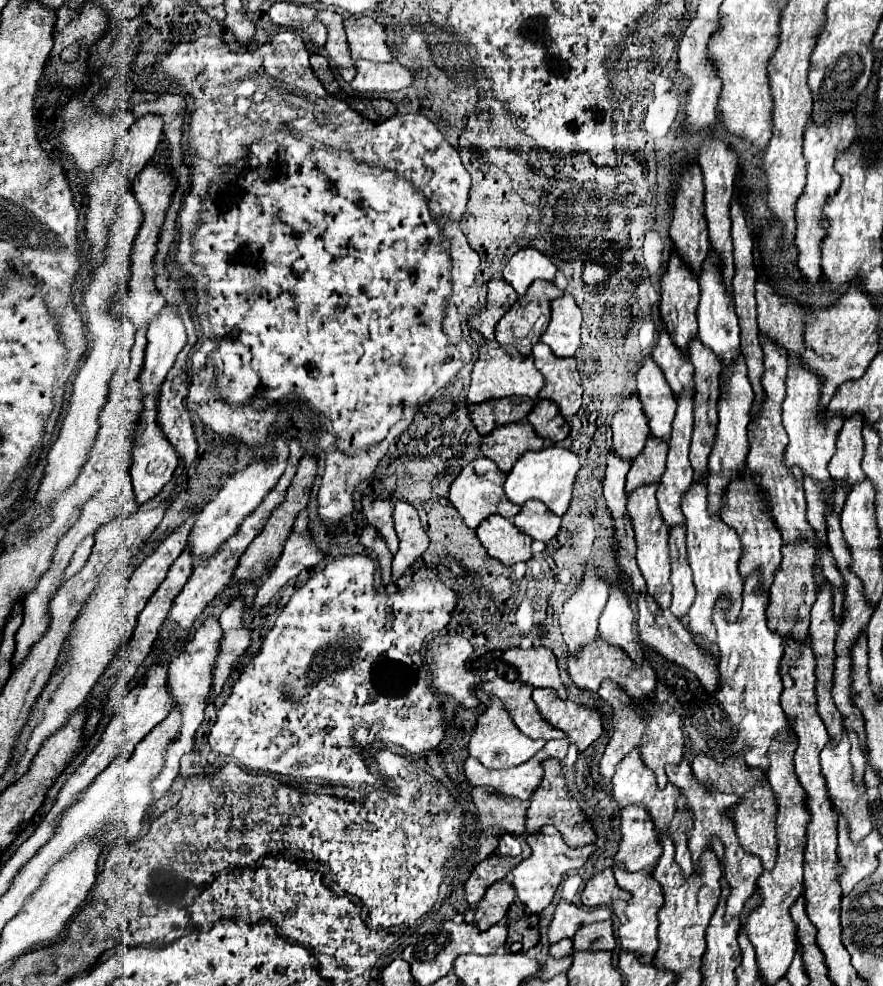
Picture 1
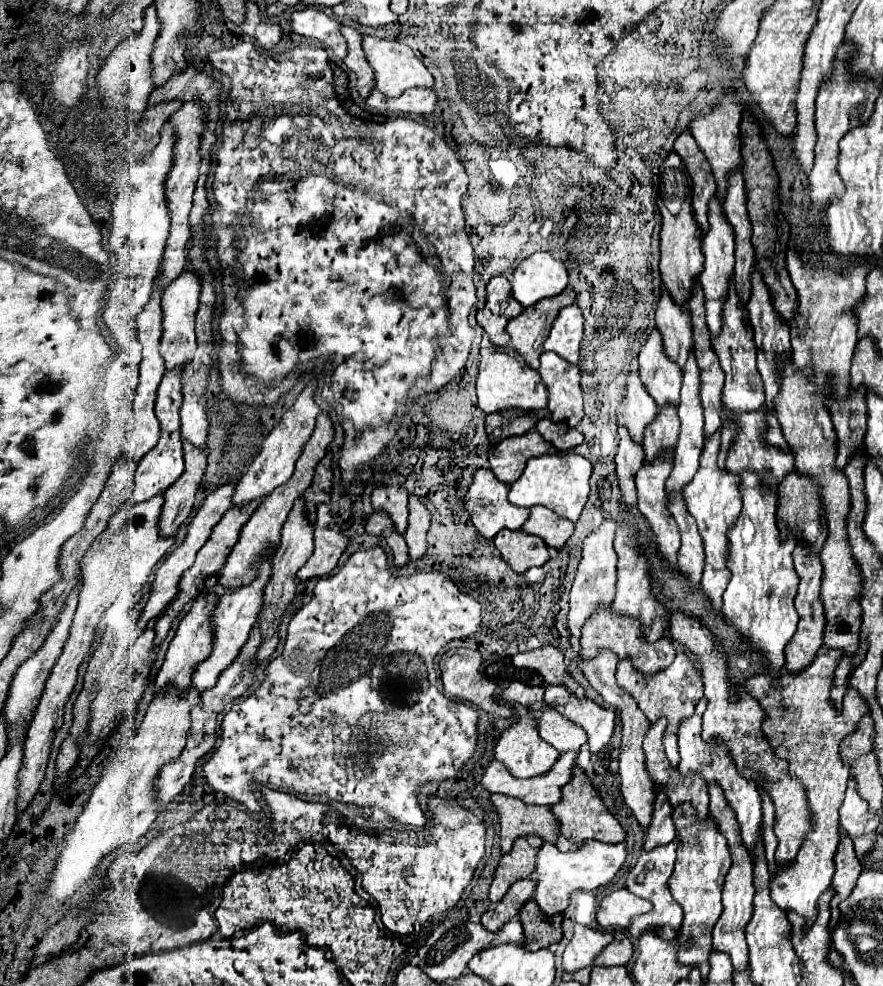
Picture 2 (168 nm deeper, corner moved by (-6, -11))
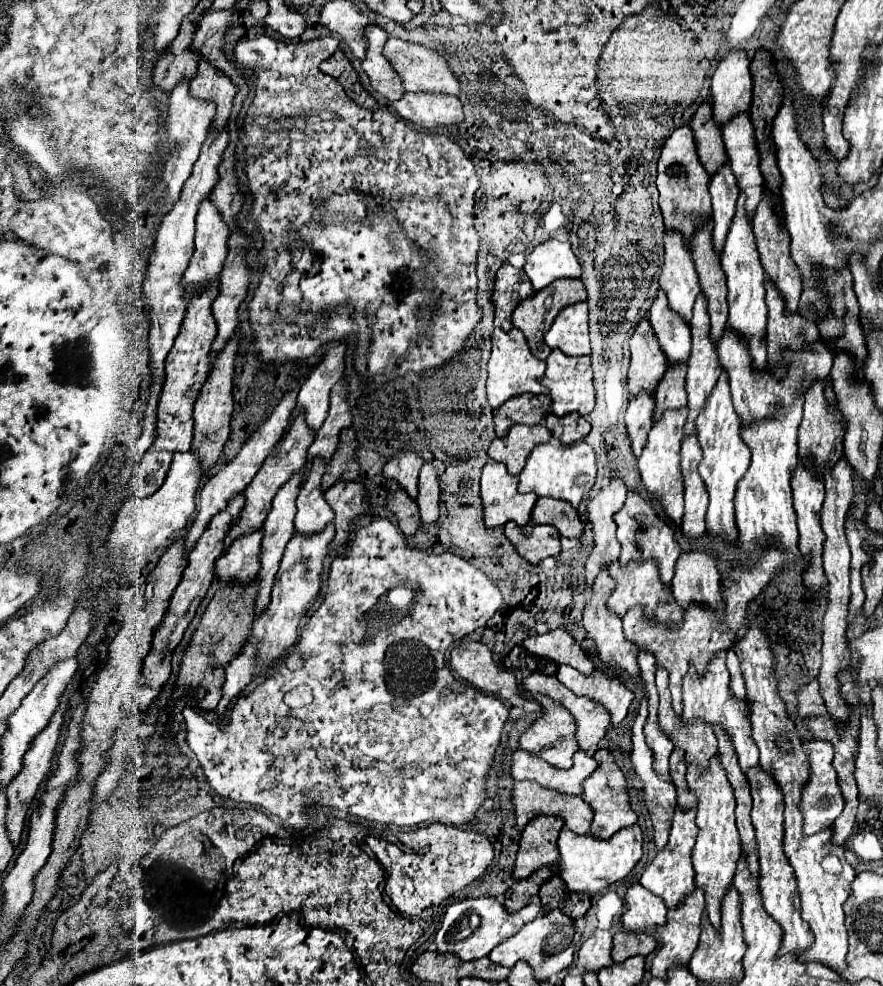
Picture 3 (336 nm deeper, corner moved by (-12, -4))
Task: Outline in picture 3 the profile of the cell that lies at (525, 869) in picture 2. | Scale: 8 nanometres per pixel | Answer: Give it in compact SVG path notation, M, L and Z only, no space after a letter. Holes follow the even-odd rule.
M539 817L529 823L519 841L519 851L511 877L515 881L529 877L543 865L557 861L557 837L563 821L557 817Z

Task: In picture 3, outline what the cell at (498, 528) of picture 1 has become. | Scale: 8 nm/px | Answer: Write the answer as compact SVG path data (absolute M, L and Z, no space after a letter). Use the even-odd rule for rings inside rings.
M509 521L505 527L505 537L515 545L517 553L531 565L537 565L545 557L555 557L559 547L559 533L549 525L517 525Z

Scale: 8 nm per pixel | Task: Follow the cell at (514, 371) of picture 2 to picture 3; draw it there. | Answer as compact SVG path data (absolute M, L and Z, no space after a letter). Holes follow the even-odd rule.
M495 327L493 335L491 335L491 343L493 343L493 349L491 349L491 359L489 359L487 399L489 399L489 405L493 409L515 395L523 395L523 393L549 395L545 385L541 383L541 377L545 375L545 361L533 357L533 353L529 351L529 345L527 345L527 341L519 329L513 327L511 331L505 333L503 329Z

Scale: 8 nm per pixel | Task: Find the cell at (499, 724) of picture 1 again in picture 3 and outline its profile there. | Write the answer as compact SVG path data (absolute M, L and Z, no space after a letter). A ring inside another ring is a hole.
M541 697L539 701L543 705L543 715L523 731L519 747L547 761L555 769L569 769L571 757L577 751L573 717L563 705L549 697Z

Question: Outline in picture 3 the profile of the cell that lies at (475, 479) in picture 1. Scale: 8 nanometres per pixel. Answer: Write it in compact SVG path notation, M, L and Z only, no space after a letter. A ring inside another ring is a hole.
M487 461L481 473L481 499L487 527L501 527L507 521L527 525L537 495L517 493L517 477L509 475L503 463Z

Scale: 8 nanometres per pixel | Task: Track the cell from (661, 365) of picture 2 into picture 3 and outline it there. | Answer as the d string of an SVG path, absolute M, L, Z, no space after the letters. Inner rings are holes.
M663 291L657 293L657 301L649 311L649 323L653 325L653 333L669 365L687 363L691 353L689 325L685 325L685 321L681 321L681 317L667 307L667 297Z

